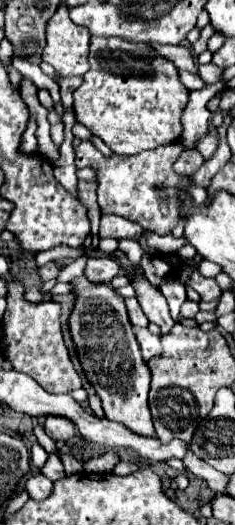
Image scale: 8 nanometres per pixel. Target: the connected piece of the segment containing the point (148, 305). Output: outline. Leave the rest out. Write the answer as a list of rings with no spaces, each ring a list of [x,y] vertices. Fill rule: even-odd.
[[[117,251],[115,255],[119,257],[119,265],[121,265],[123,269],[131,271],[131,275],[133,275],[131,283],[133,283],[133,287],[135,287],[135,291],[137,291],[137,301],[139,301],[143,313],[147,315],[147,319],[149,319],[151,323],[159,325],[161,335],[169,333],[169,329],[171,329],[175,323],[173,323],[173,319],[171,319],[171,315],[169,315],[169,307],[167,307],[167,301],[165,301],[165,297],[161,295],[161,291],[159,291],[157,287],[153,287],[153,285],[145,279],[143,271],[141,271],[139,267],[131,265],[131,263],[127,261],[127,257],[125,257],[121,251]]]

